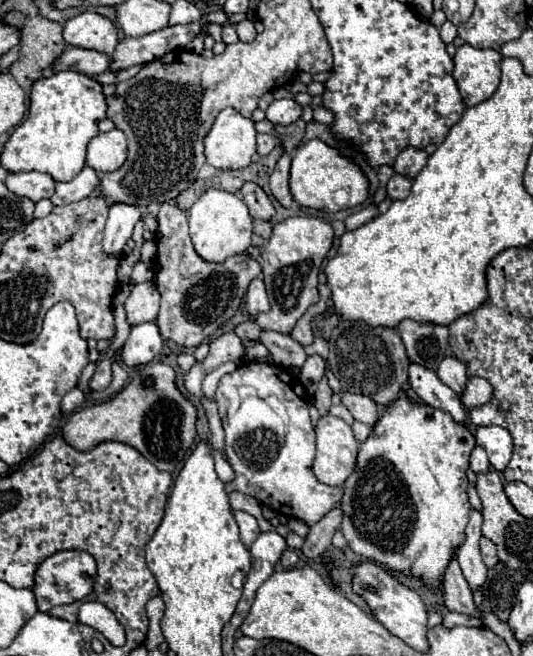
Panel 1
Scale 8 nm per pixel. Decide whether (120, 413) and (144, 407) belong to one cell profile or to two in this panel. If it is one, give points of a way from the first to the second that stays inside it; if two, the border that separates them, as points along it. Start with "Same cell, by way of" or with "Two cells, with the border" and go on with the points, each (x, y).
Same cell, by way of (132, 413)

